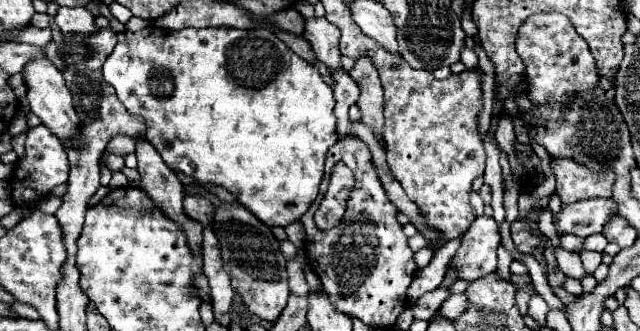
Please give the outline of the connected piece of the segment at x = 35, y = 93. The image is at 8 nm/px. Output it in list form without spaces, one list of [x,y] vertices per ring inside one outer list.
[[[37,57],[37,59],[31,59],[25,65],[23,77],[25,77],[25,83],[27,83],[27,101],[29,101],[31,111],[61,141],[71,139],[75,135],[75,121],[79,121],[79,117],[75,117],[75,109],[71,109],[71,93],[69,93],[69,89],[65,85],[65,79],[63,79],[61,71],[47,57]]]

